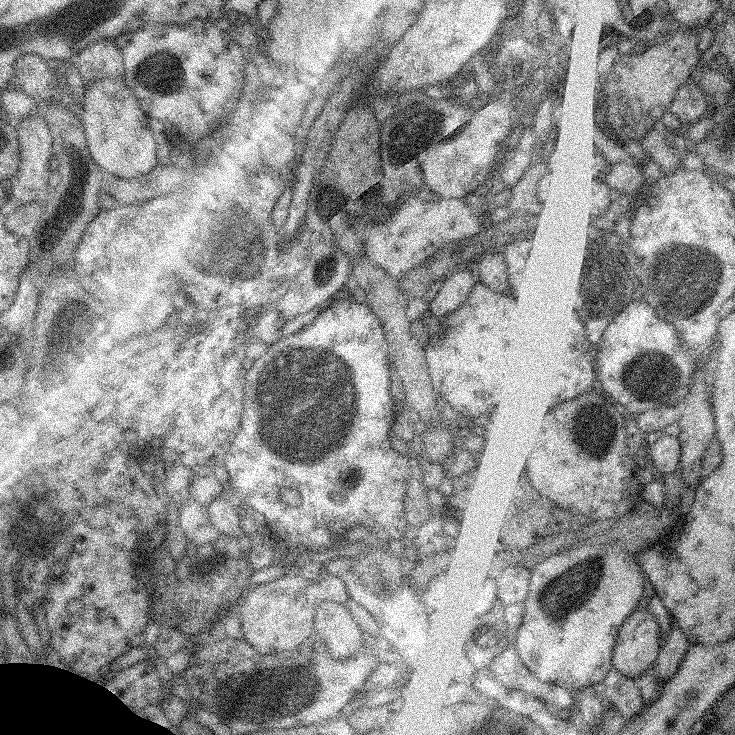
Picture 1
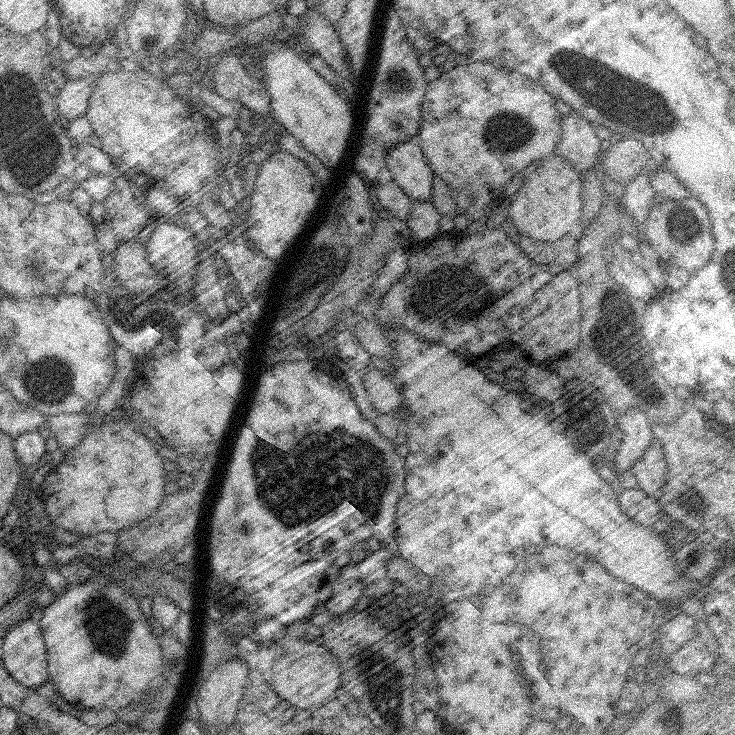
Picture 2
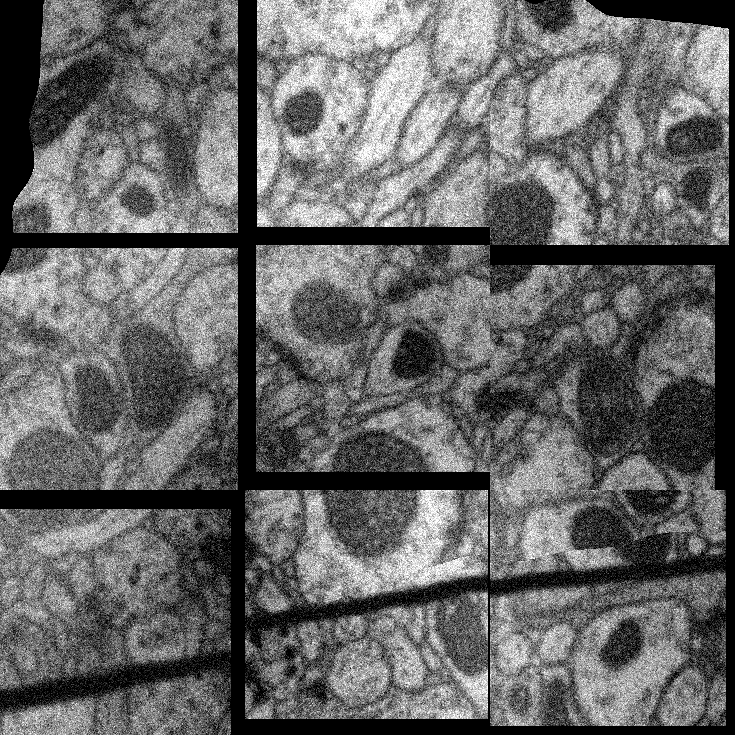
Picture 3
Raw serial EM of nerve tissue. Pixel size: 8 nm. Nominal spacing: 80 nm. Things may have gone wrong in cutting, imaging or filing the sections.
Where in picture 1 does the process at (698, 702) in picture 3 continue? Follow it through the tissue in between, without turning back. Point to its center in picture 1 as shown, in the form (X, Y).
(639, 648)

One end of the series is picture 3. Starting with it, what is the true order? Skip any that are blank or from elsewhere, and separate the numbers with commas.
3, 1, 2

